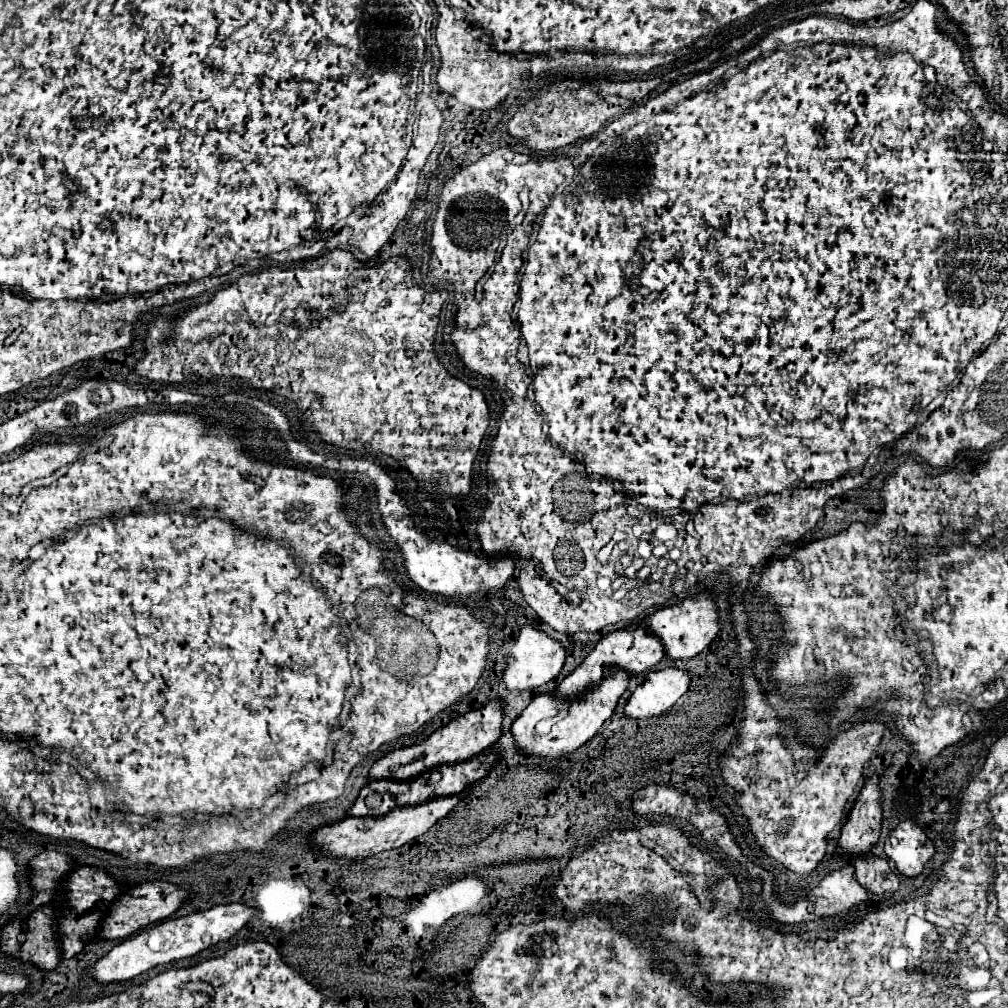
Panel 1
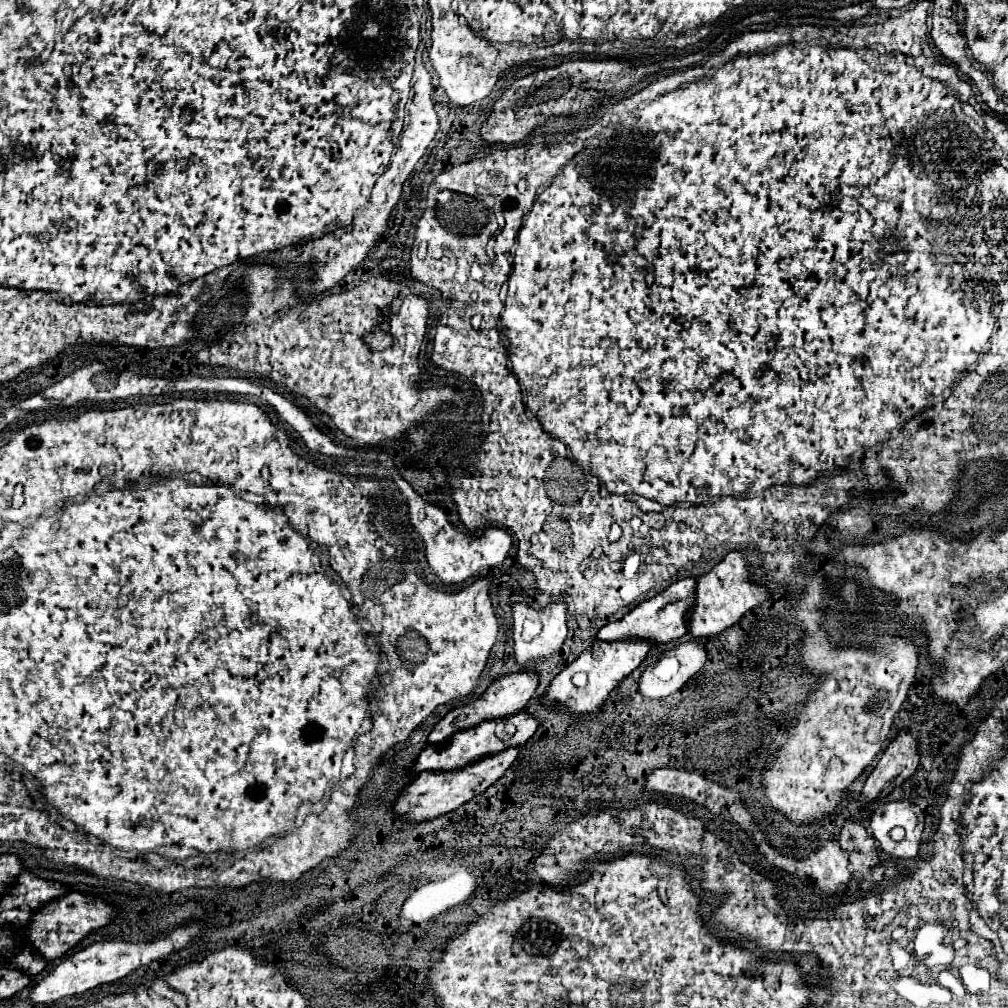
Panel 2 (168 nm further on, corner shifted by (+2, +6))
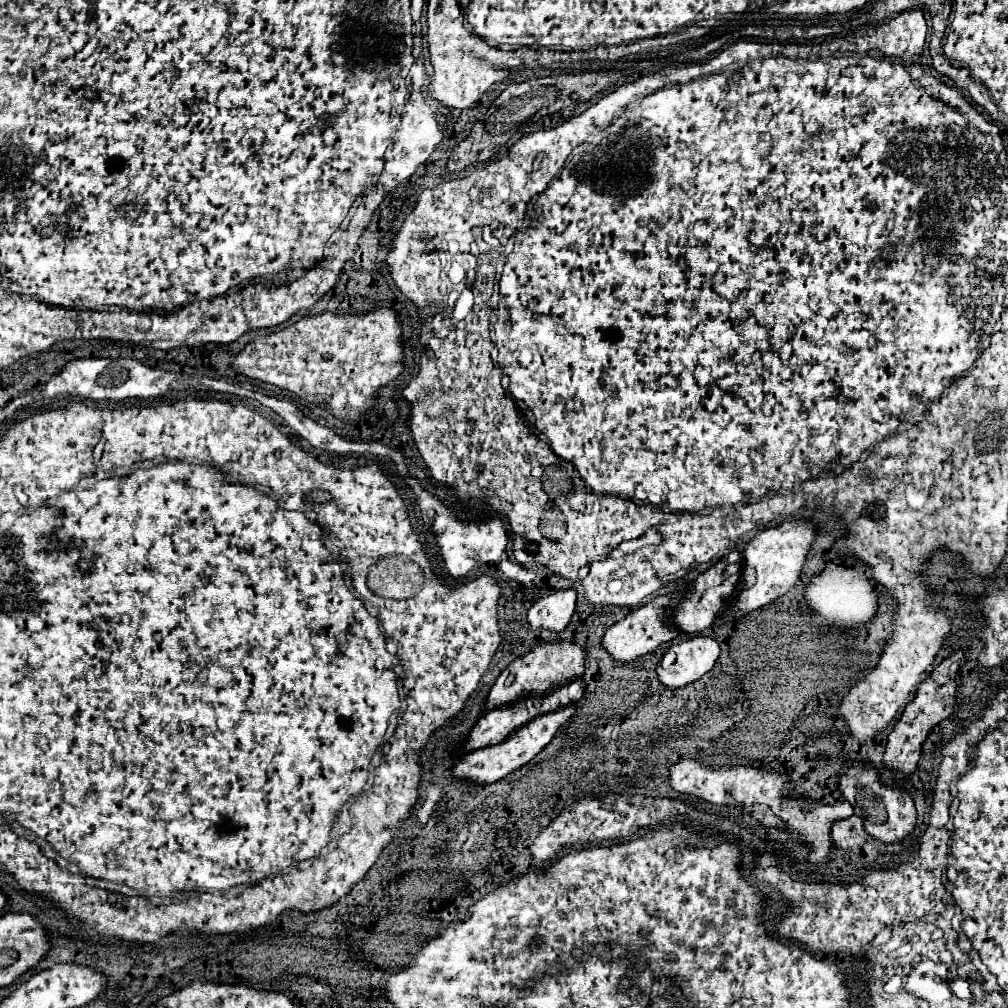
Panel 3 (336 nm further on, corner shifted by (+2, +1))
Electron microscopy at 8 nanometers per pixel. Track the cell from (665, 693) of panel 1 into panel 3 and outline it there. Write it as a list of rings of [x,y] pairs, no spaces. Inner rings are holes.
[[[688,637],[668,647],[658,663],[658,679],[666,689],[680,689],[712,669],[720,655],[718,641],[712,637]]]

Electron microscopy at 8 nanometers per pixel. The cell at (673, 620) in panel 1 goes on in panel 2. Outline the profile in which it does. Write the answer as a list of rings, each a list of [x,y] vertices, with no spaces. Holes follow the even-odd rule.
[[[730,552],[724,556],[720,564],[716,564],[710,572],[698,578],[696,604],[690,610],[690,622],[688,622],[692,636],[708,638],[720,634],[722,630],[734,626],[748,610],[760,606],[764,600],[770,598],[770,592],[750,578],[746,564],[748,560],[742,552]]]

